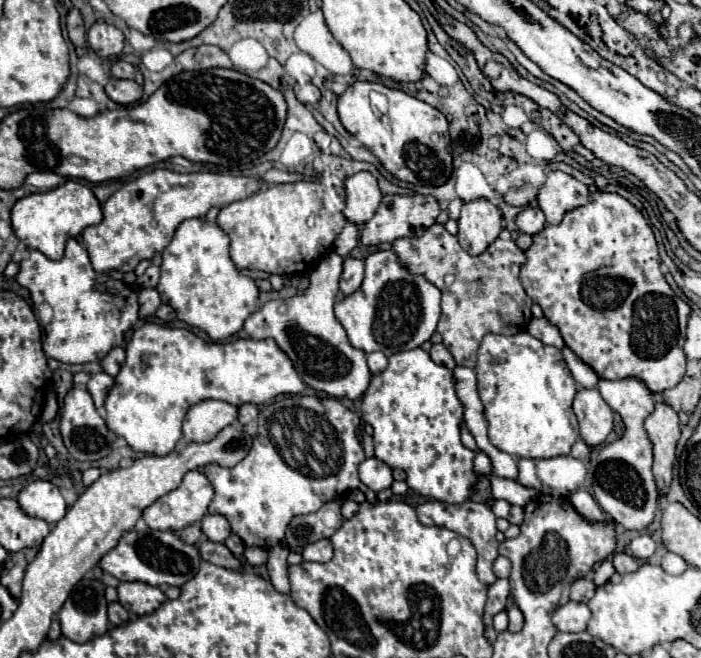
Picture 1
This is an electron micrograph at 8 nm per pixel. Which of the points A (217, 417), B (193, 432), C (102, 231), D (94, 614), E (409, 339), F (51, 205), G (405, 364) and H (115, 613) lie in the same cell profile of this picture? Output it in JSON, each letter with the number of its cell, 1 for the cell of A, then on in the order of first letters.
{"A":1,"B":1,"C":2,"D":3,"E":4,"F":5,"G":6,"H":7}

